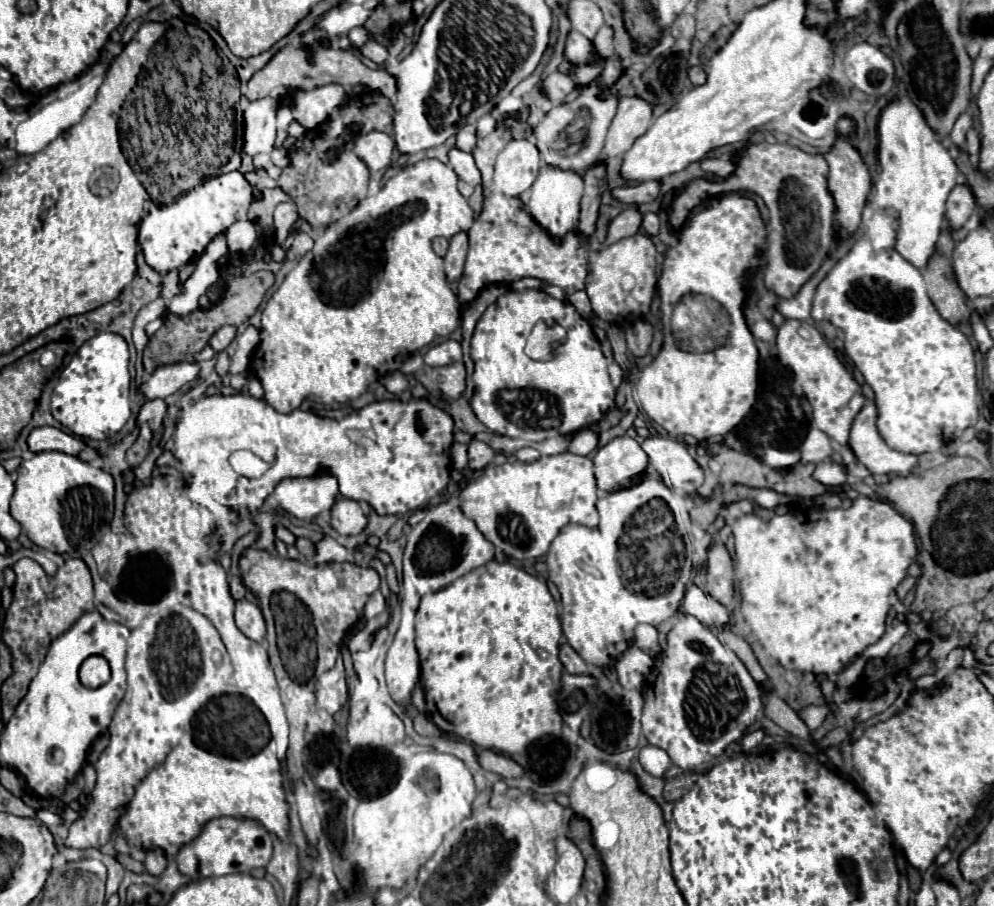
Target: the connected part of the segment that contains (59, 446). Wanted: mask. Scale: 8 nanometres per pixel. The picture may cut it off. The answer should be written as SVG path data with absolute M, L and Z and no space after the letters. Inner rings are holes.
M34 427L30 435L26 437L26 445L30 453L42 453L42 451L62 451L66 455L78 457L82 461L92 461L98 459L98 453L84 445L80 439L62 433L56 427Z

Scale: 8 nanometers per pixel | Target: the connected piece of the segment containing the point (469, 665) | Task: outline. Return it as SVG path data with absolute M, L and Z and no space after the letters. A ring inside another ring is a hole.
M490 561L490 563L470 571L468 575L456 579L452 585L440 589L436 593L424 595L420 601L420 607L416 611L416 649L420 655L420 663L422 663L422 683L426 689L428 717L442 731L456 733L480 749L496 749L496 751L502 751L508 755L524 751L530 743L538 741L542 735L558 735L562 731L562 719L556 709L556 691L560 687L560 677L564 671L562 663L558 661L560 635L562 635L562 631L560 631L560 621L558 621L558 605L552 599L546 583L518 567L512 567L512 563L508 563L508 561L506 563Z

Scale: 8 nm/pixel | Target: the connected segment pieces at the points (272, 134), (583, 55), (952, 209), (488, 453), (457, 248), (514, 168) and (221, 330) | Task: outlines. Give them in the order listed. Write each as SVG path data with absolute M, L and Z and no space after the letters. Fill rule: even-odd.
M294 91L276 97L256 99L244 111L244 153L272 153L276 147L276 115L278 109L292 99Z
M574 29L568 31L562 53L564 53L564 57L566 57L570 63L574 63L574 65L592 63L592 61L596 61L596 57L598 57L598 55L594 53L592 41L586 39L584 35L580 35L580 33L574 31Z
M958 183L950 195L948 195L948 201L946 201L946 217L948 217L948 223L950 227L956 231L960 229L968 217L972 215L976 207L976 197L974 193L970 191L970 187L966 183Z
M476 439L470 441L470 445L468 445L468 459L470 459L468 467L472 471L480 471L480 469L488 467L490 461L492 461L492 457L494 457L494 451L486 443L476 441Z
M460 231L450 239L450 247L444 257L444 271L450 281L456 281L462 275L466 253L468 253L468 235Z
M512 139L498 153L492 189L502 195L520 197L532 187L540 171L540 153L528 139Z
M218 327L210 337L210 347L214 351L226 351L226 347L234 337L236 337L236 327Z

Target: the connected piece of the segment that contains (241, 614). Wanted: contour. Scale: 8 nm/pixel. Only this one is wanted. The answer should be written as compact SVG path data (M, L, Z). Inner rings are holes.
M236 601L236 625L252 641L262 641L266 637L266 621L260 607L252 601Z

